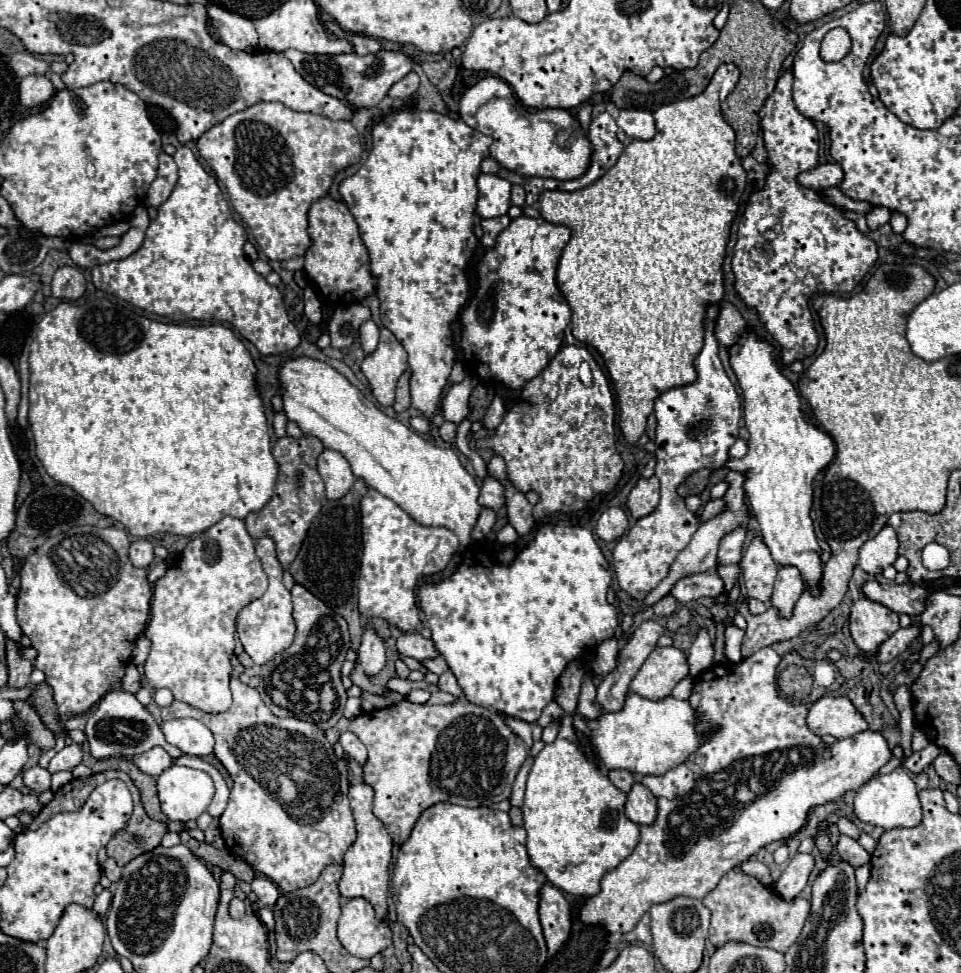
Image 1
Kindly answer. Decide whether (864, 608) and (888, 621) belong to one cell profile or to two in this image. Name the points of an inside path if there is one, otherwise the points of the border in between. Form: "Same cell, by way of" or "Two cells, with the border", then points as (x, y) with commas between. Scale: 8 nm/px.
Same cell, by way of (874, 621)

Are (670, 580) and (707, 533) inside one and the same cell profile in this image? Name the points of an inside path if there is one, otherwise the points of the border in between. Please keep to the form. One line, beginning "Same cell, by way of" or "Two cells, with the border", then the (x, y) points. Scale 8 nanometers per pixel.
Same cell, by way of (682, 572)

